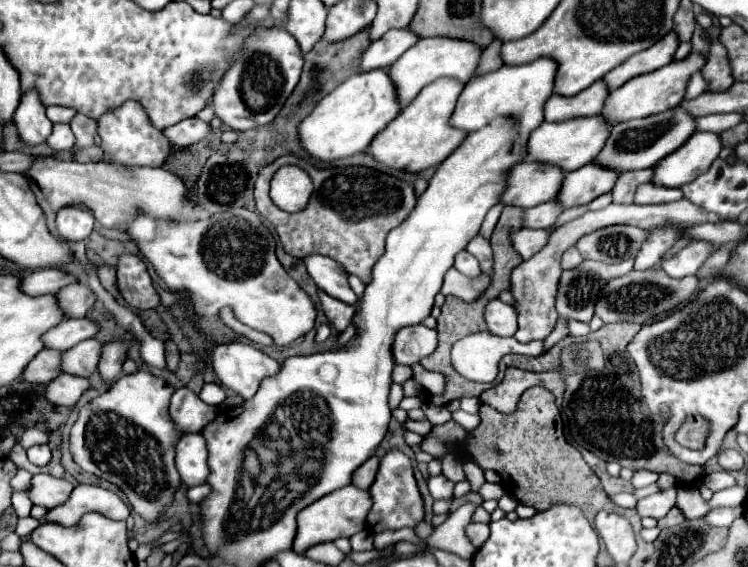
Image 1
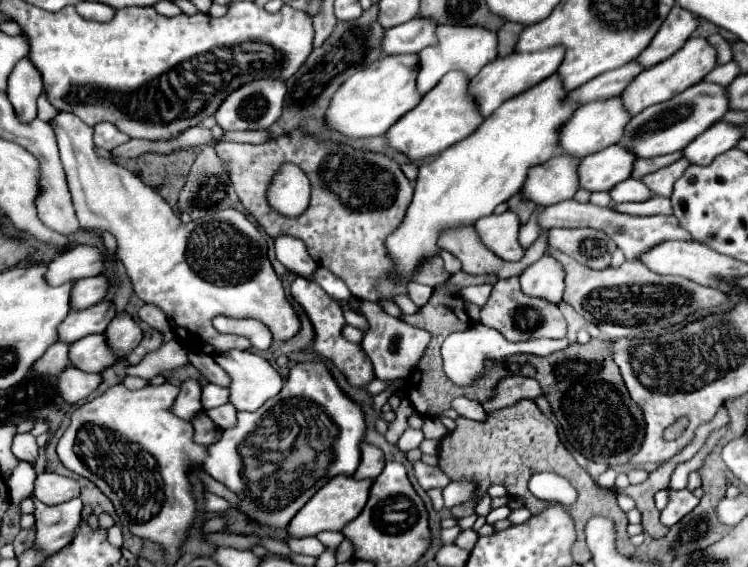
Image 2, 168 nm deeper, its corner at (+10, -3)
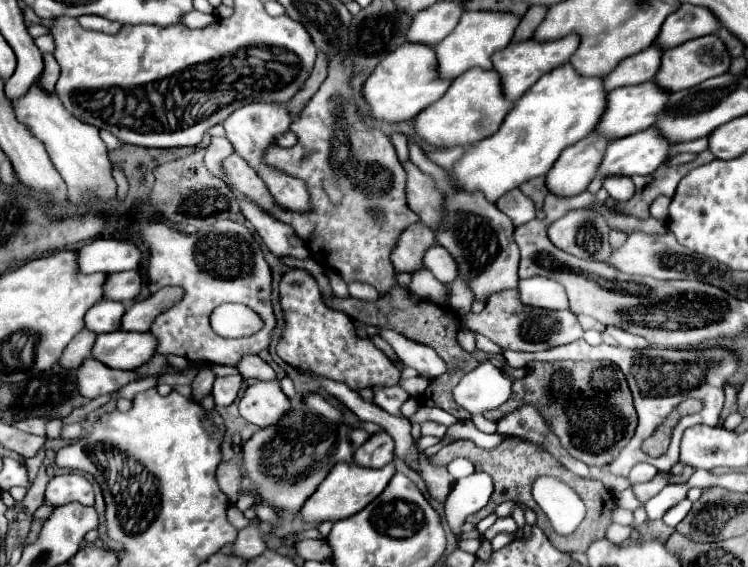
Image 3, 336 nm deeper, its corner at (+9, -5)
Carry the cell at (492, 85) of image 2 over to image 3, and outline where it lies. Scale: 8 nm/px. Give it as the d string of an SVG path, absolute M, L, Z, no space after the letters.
M571 34L571 36L565 36L561 40L553 40L553 42L535 42L533 38L525 40L525 42L513 42L505 50L495 52L493 58L491 58L491 62L493 62L495 72L499 72L499 76L501 76L503 96L507 100L515 102L543 74L547 74L549 70L553 70L553 68L557 68L561 64L567 64L569 56L577 50L577 46L579 46L579 38L575 34Z

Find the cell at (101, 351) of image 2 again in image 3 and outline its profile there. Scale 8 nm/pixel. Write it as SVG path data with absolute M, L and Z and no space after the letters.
M109 332L99 334L91 356L105 366L119 368L119 370L135 370L143 362L147 362L157 348L157 340L151 332Z

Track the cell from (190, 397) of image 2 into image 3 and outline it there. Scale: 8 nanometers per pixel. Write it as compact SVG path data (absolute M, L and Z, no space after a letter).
M201 362L201 370L197 372L195 380L191 382L191 388L193 388L193 400L195 400L195 402L199 402L199 400L203 400L205 396L211 394L213 380L215 380L215 374L209 370L209 364L207 364L207 362Z

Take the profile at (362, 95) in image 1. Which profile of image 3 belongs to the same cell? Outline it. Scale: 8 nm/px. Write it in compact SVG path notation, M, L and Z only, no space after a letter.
M405 42L403 46L393 50L387 58L383 58L379 66L375 66L375 70L363 82L361 92L367 102L369 116L373 120L395 124L415 118L423 108L439 100L447 92L449 84L451 80L439 80L433 46Z

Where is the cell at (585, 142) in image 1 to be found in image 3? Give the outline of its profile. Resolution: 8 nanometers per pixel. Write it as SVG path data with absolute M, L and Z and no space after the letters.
M643 82L641 86L625 86L625 88L615 88L607 94L607 106L603 116L599 118L599 124L595 126L595 134L605 136L607 140L617 140L625 138L627 134L637 134L639 130L647 130L655 122L655 116L659 110L663 110L669 94L663 92L657 84L653 82Z

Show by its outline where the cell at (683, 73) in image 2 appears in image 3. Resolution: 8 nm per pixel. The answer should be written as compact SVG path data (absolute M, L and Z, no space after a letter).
M709 34L709 36L689 40L689 42L681 44L681 46L671 48L671 50L665 50L661 66L657 70L657 76L651 82L655 82L667 94L673 94L673 92L697 86L699 82L703 82L703 80L707 80L711 76L725 74L729 70L729 64L731 64L731 58L729 58L723 42L715 34Z

